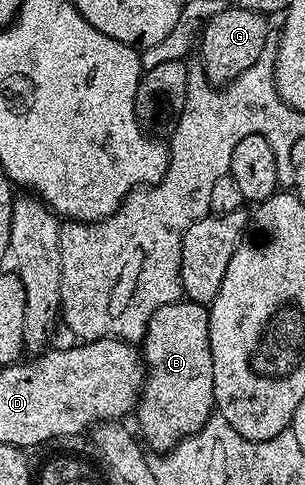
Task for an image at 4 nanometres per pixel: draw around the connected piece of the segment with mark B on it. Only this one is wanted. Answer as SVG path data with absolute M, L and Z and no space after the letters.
M179 299L170 305L160 307L146 324L146 336L140 342L140 353L144 358L145 377L136 406L136 418L138 417L138 425L142 428L140 437L147 446L150 444L152 448L158 449L154 451L169 451L193 433L199 433L216 409L207 306Z

